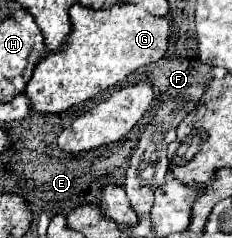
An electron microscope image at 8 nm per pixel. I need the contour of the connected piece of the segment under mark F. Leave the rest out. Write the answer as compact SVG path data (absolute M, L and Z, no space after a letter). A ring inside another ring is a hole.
M170 23L170 43L168 51L162 59L158 59L152 65L140 67L134 71L128 79L128 83L138 83L146 81L152 83L154 87L154 113L150 113L144 131L140 135L138 147L132 153L130 167L126 171L124 187L130 199L130 205L134 207L134 213L138 219L144 219L150 213L152 201L154 201L154 191L166 181L166 171L168 171L168 159L166 159L166 149L168 143L176 139L176 125L196 107L198 99L204 95L204 89L208 81L214 77L210 67L204 67L202 61L198 59L198 45L196 45L196 31L194 25L182 25L182 23Z

